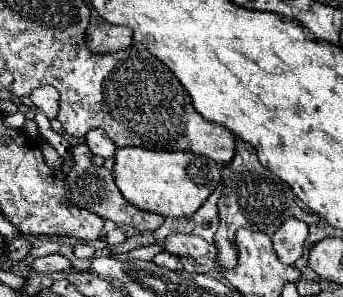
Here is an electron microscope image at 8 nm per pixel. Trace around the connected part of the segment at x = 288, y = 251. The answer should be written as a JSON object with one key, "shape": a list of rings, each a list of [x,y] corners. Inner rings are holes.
{"shape":[[[290,217],[282,223],[282,227],[274,233],[274,249],[280,255],[280,261],[292,265],[302,255],[304,241],[308,237],[308,225],[296,217]]]}

